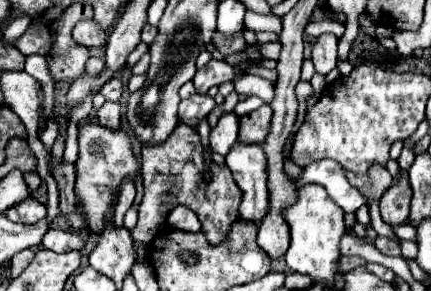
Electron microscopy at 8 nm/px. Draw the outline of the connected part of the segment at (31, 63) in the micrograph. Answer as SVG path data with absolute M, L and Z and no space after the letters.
M26 56L26 68L30 76L34 76L40 84L44 84L44 96L46 96L46 112L44 118L52 118L52 104L54 104L54 78L48 74L48 62L44 56Z

